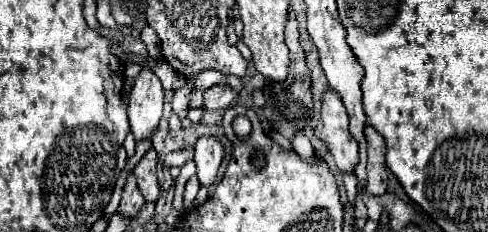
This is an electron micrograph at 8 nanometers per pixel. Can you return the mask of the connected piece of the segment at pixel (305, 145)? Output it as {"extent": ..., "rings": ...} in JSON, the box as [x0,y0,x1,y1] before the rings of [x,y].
{"extent":[290,135,314,161],"rings":[[[294,135],[294,137],[290,139],[290,143],[292,143],[294,151],[296,151],[304,161],[312,161],[314,149],[312,149],[312,143],[310,143],[310,139],[308,139],[306,135]]]}

